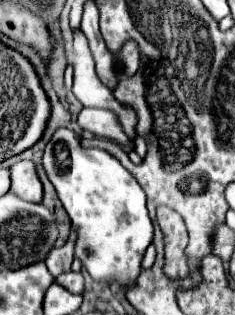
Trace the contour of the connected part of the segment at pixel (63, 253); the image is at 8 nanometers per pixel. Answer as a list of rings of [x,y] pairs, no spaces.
[[[72,231],[72,233],[70,233],[70,239],[68,239],[68,243],[66,243],[64,247],[52,249],[52,251],[48,253],[46,265],[48,265],[48,269],[50,269],[52,275],[60,275],[60,273],[70,271],[70,259],[72,259],[72,255],[74,255],[74,239],[76,239],[76,233]]]

